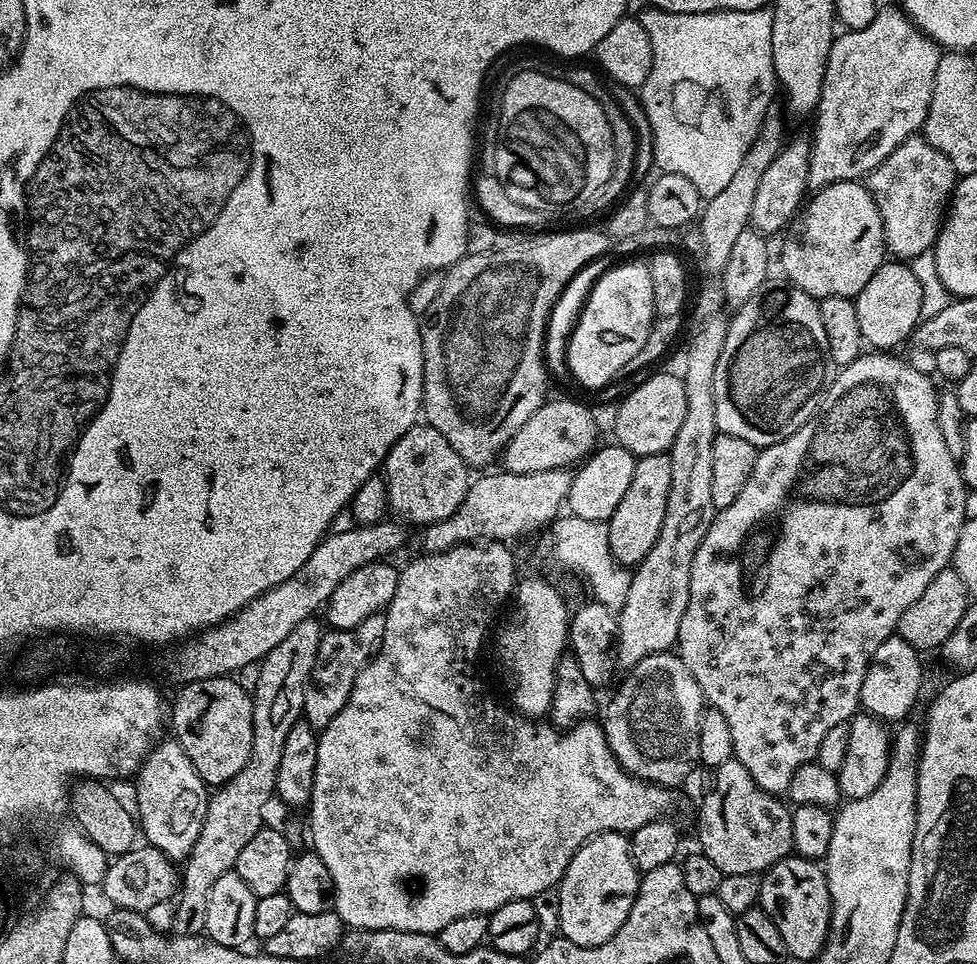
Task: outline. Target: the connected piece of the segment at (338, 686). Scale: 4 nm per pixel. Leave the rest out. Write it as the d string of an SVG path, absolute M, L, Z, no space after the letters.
M375 612L370 614L370 618L366 618L366 622L358 622L358 626L332 628L321 635L318 658L314 658L312 678L304 691L302 716L310 722L310 726L323 730L330 726L330 722L334 722L338 710L346 706L346 698L350 698L350 690L354 690L358 674L376 655L382 642L382 634L386 634L386 618L384 612Z

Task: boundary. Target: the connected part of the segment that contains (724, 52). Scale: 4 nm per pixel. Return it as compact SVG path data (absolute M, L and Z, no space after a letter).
M645 8L638 19L650 38L652 69L638 96L652 127L652 152L656 155L657 169L690 178L701 198L719 194L726 190L738 166L742 166L742 158L746 158L746 150L750 150L764 115L773 107L772 95L778 92L772 57L772 13L768 8L698 14Z

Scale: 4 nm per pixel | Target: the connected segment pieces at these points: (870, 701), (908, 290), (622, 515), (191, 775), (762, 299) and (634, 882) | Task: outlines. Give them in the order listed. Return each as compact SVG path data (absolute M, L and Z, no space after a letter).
M895 634L886 638L886 642L882 642L878 650L874 650L874 658L866 670L866 678L862 678L860 708L885 722L903 721L907 717L904 715L915 706L920 686L924 682L924 668L920 665L920 660L921 653L910 646L910 642Z
M904 262L884 263L854 299L862 338L872 350L896 350L907 336L909 339L915 333L922 319L922 285L914 278L911 266Z
M659 452L653 456L641 456L634 466L634 478L630 478L630 486L622 502L618 502L618 510L606 522L610 554L618 563L625 566L641 564L650 554L654 542L658 542L658 534L662 530L662 518L666 518L666 502L670 498L671 455Z
M174 738L163 740L153 744L148 757L140 764L140 771L134 777L134 812L138 817L138 828L143 839L145 836L148 839L145 841L166 854L166 858L183 862L187 860L194 842L198 842L210 792L180 743Z
M769 287L735 309L736 317L728 320L722 358L718 358L718 367L714 369L717 429L734 434L734 438L746 438L746 442L750 442L757 450L790 438L794 430L801 428L817 412L834 368L828 356L826 330L822 327L819 303L801 288L783 287Z
M603 832L587 840L570 858L558 885L560 932L569 945L593 948L606 942L626 922L640 889L641 871L632 861L632 841L622 832Z

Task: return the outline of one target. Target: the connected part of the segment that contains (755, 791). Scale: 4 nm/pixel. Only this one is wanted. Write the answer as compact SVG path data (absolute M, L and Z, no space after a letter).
M734 758L722 762L722 766L714 770L713 776L716 777L712 780L712 789L705 794L700 804L699 851L710 858L710 862L714 862L714 866L718 866L718 870L722 870L725 876L767 872L773 864L793 851L792 813L789 805L779 795L761 790L758 782L750 778L750 770L746 770L746 766Z

